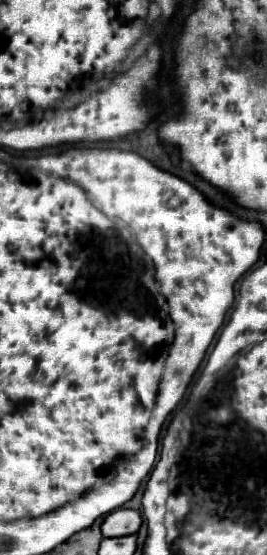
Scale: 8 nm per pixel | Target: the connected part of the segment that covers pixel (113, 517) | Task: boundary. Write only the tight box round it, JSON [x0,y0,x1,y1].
[101,509,141,537]

